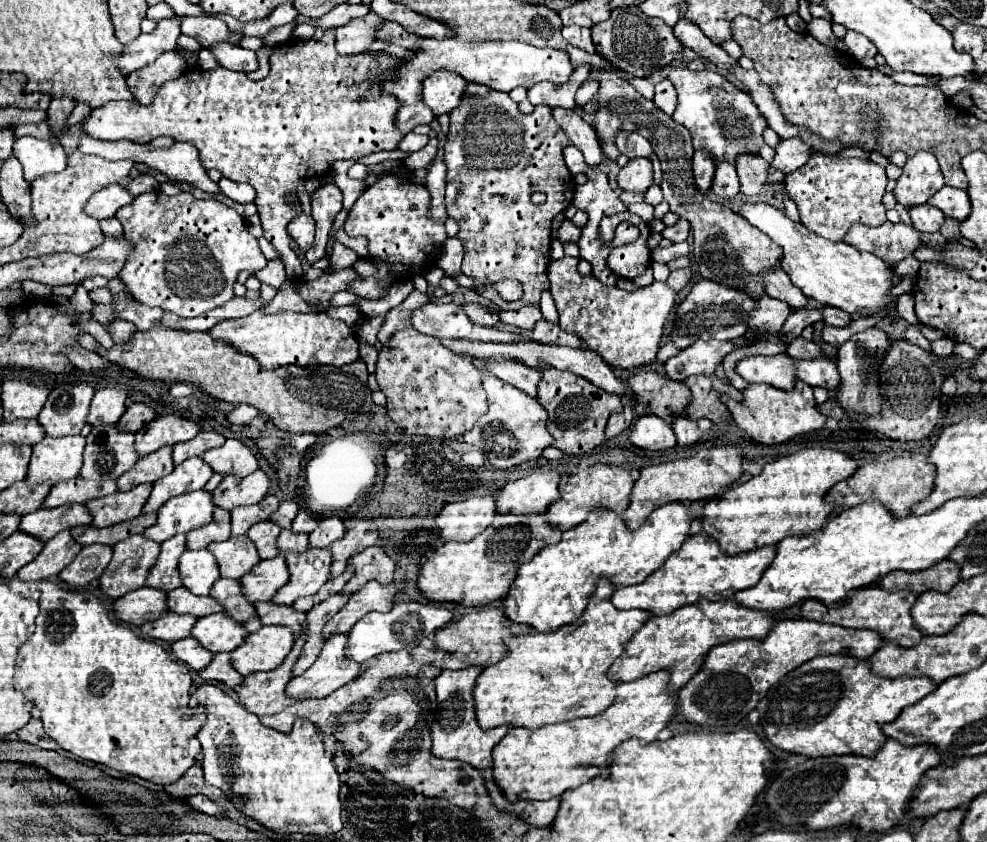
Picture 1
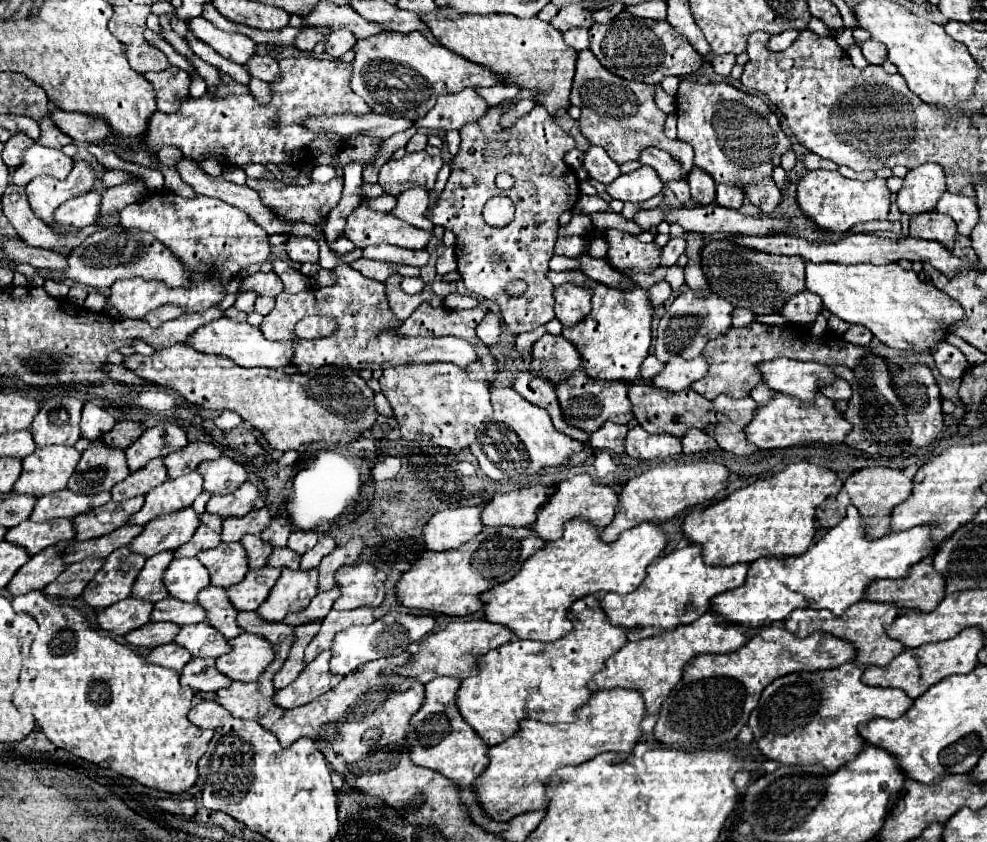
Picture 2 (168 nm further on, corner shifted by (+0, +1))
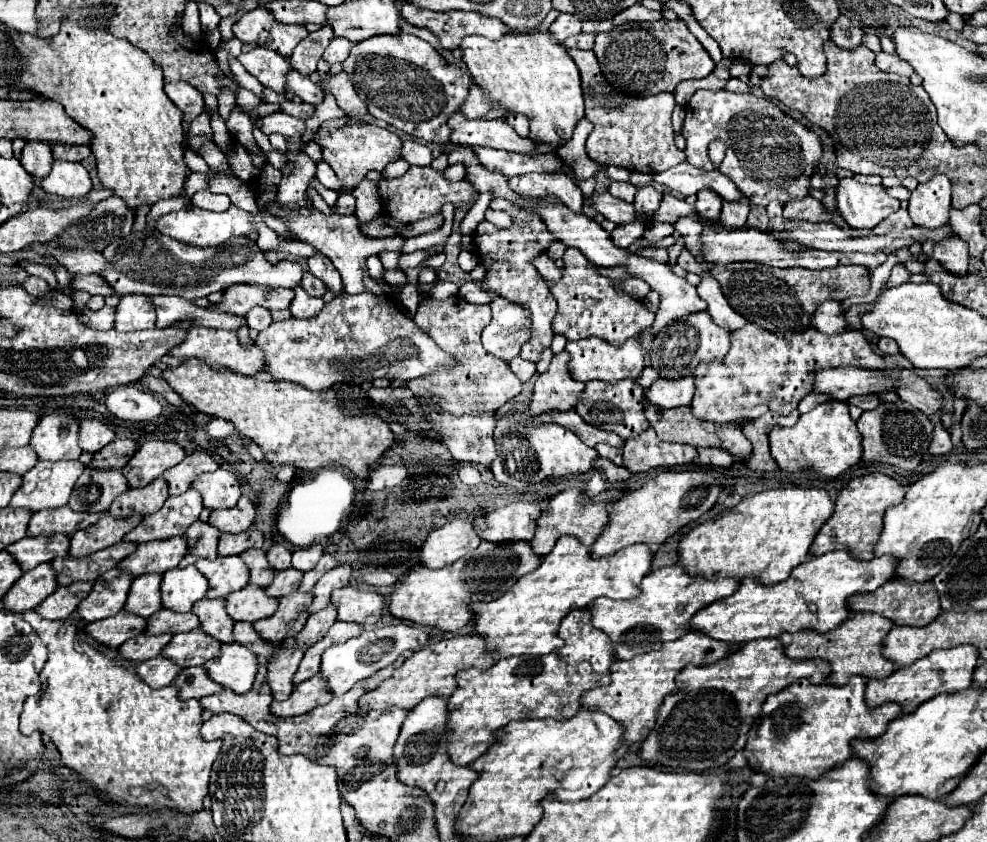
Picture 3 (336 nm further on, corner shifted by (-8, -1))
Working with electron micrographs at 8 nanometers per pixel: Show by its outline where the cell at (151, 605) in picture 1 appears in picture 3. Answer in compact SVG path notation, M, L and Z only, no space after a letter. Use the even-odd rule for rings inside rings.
M126 610L118 612L116 616L110 616L110 618L104 618L104 620L98 620L86 626L86 632L94 640L110 648L122 646L126 640L142 634L144 630L146 630L146 618L126 612Z

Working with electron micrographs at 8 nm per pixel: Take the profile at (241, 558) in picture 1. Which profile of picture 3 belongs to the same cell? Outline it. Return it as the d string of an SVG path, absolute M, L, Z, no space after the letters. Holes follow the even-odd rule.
M218 556L216 560L198 560L196 568L210 582L206 598L226 598L230 592L240 590L250 582L250 572L246 572L246 564L240 556Z

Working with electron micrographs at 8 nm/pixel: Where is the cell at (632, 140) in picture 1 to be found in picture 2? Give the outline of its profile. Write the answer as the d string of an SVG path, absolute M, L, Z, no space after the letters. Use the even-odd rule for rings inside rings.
M646 148L646 150L642 152L642 156L640 156L640 164L654 168L662 182L682 180L682 178L686 176L686 174L682 172L680 162L674 160L668 152L658 150L658 148Z

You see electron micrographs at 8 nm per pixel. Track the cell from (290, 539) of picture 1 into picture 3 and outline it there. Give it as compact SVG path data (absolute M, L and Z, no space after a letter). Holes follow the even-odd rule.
M286 568L284 572L276 572L272 584L266 588L268 596L282 598L284 594L294 592L300 586L300 580L302 580L302 572L298 572L296 568Z

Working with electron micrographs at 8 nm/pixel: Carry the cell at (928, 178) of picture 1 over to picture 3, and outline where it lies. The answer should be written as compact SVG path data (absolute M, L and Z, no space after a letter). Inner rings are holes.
M932 176L928 182L918 184L910 196L908 212L916 226L940 228L948 222L952 202L952 184L948 176Z

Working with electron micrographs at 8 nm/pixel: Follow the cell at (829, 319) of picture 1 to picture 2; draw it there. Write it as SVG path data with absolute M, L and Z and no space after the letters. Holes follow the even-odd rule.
M850 326L850 330L844 334L846 336L846 342L854 342L854 344L860 344L860 346L868 346L870 340L872 340L872 332L864 326Z

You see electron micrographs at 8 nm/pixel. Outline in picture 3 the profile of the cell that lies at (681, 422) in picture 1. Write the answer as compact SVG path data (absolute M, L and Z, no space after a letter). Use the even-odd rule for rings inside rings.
M700 448L694 462L706 464L706 466L728 468L734 462L734 456L730 456L730 452L722 452L722 448Z

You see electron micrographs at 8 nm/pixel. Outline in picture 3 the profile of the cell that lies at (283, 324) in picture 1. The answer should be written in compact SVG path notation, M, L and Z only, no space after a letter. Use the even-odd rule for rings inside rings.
M192 326L188 330L186 340L178 348L174 348L170 354L178 356L178 358L200 358L212 368L228 368L228 370L234 370L234 372L242 372L246 376L254 376L254 374L262 372L264 366L266 366L266 352L262 352L262 348L258 348L254 342L250 346L244 346L238 340L236 332L214 330L214 328Z

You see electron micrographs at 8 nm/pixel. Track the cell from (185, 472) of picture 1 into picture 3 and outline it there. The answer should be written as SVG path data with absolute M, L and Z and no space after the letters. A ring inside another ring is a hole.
M188 488L180 496L170 496L158 512L144 516L142 522L132 532L128 532L124 540L146 542L184 534L186 528L198 520L200 512L202 512L202 496L198 496L194 488Z

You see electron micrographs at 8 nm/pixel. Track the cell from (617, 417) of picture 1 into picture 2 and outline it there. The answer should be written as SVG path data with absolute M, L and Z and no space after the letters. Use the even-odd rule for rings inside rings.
M606 422L600 430L596 430L588 444L598 450L608 450L612 454L624 454L624 438L626 438L628 428L626 426L616 426L614 422Z

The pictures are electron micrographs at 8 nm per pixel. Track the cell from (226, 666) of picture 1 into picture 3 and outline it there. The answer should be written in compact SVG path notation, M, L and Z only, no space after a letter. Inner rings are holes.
M196 666L196 668L184 668L182 676L178 676L174 680L174 684L180 688L180 698L182 700L190 700L190 698L204 698L208 694L216 694L220 690L224 690L222 684L214 682L204 666Z

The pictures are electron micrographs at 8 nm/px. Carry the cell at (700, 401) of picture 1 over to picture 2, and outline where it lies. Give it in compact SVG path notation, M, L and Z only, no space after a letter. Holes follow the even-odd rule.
M718 396L714 400L718 426L706 430L719 447L742 458L748 458L758 452L758 448L750 443L744 432L746 424L752 420L752 414L758 410L758 404L752 398L726 398Z

